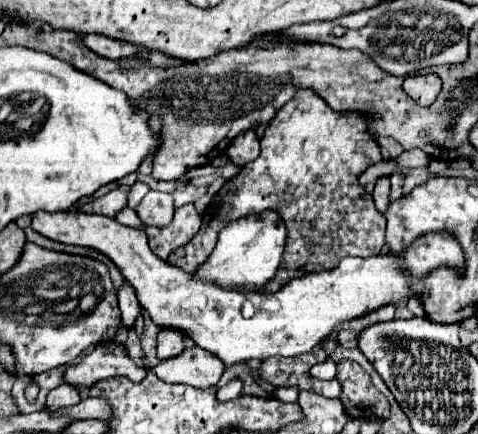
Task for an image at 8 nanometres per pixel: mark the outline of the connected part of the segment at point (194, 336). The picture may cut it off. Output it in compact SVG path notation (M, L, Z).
M38 211L32 215L30 225L48 239L86 245L110 257L120 267L124 279L136 289L140 305L158 327L182 329L198 347L220 357L224 365L244 359L268 359L272 355L294 357L308 353L342 321L410 297L406 283L408 277L400 269L406 269L412 277L420 279L438 265L462 265L462 249L458 241L448 233L430 233L408 247L406 253L402 253L402 259L394 259L392 255L368 259L346 257L338 267L320 273L306 273L306 277L286 283L276 293L240 293L190 279L186 271L176 269L152 253L142 228L126 227L114 217L88 215L82 211Z

